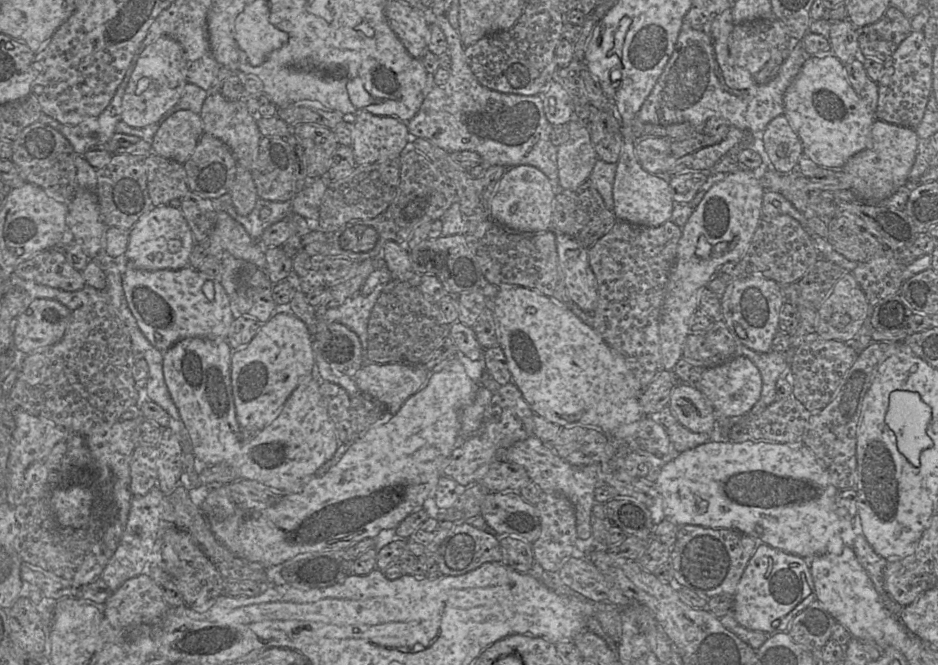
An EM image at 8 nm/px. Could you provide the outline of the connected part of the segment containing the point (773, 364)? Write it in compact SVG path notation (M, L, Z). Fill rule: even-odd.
M736 344L736 355L747 357L758 368L762 378L761 396L748 416L757 416L776 400L776 383L789 364L784 354L774 351L759 353L743 344Z

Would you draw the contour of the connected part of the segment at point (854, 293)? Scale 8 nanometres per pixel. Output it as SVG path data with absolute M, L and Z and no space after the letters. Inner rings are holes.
M852 273L844 274L818 308L816 332L824 338L850 343L869 310L867 297Z

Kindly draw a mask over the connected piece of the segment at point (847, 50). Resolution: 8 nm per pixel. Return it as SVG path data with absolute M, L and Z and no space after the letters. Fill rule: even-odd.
M848 18L831 22L829 34L831 50L844 64L850 63L859 57L857 28Z

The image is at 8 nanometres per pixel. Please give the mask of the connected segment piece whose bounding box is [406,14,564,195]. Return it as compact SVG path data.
M446 14L429 16L429 18L431 22L441 28L446 36L448 54L451 58L451 68L448 80L442 85L434 84L433 74L428 73L427 94L418 112L406 123L409 133L413 136L427 139L431 144L443 149L447 153L476 152L481 156L481 165L485 169L495 165L502 166L505 169L519 165L534 166L547 176L555 195L564 191L559 184L558 147L553 145L550 140L552 124L546 119L542 95L523 96L513 93L501 93L483 86L469 67L465 57L465 47L459 32L451 26Z

